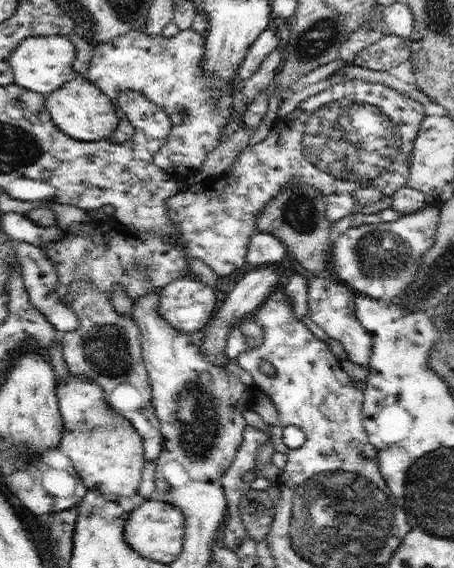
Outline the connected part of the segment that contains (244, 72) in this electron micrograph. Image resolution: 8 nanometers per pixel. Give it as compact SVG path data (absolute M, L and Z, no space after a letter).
M270 29L264 30L256 41L252 42L244 61L238 65L238 71L236 71L237 78L243 82L248 81L252 73L260 70L260 64L262 61L274 51L278 49L278 38L274 35L274 32Z

